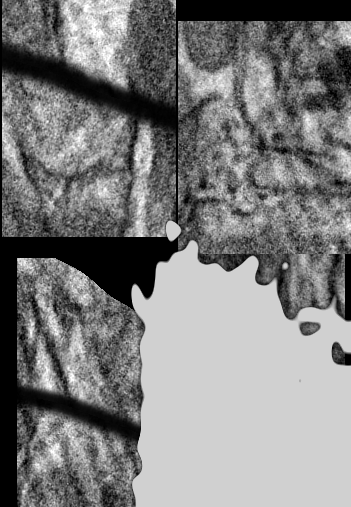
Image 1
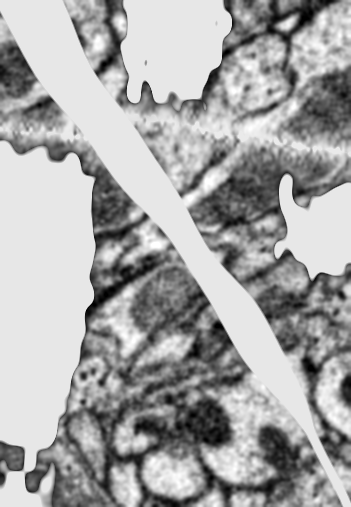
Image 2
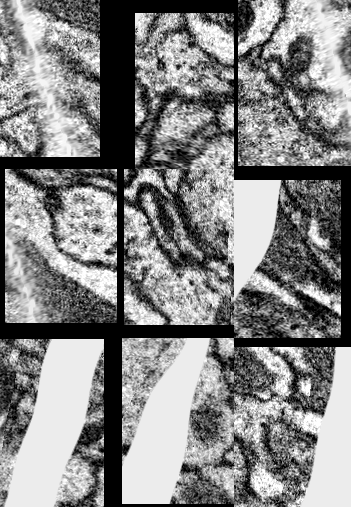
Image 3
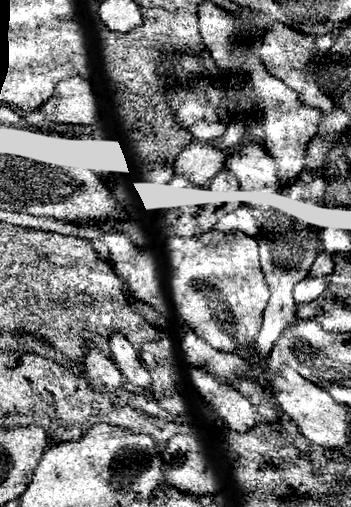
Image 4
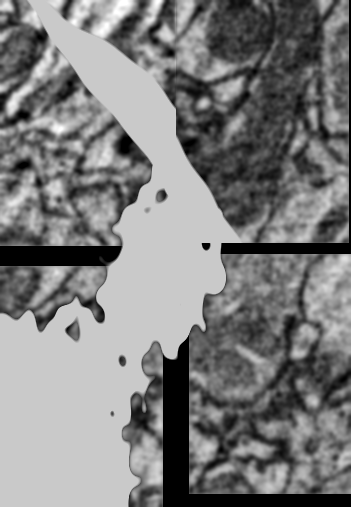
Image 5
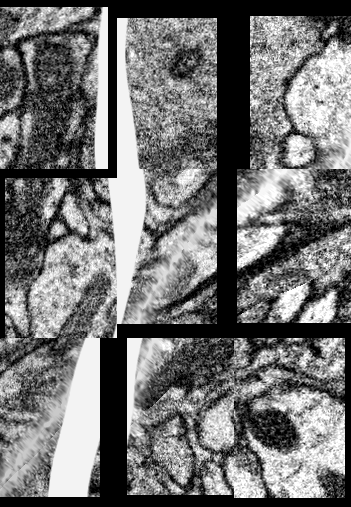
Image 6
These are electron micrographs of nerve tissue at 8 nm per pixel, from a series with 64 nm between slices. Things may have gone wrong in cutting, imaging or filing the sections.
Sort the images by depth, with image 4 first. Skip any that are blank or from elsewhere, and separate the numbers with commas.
4, 6, 5, 1, 2, 3

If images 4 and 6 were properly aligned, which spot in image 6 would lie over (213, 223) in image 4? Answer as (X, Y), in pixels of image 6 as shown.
(75, 234)

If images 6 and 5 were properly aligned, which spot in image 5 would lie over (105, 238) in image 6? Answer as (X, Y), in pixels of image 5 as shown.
(340, 183)

